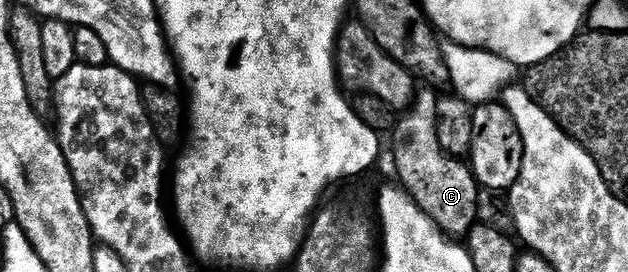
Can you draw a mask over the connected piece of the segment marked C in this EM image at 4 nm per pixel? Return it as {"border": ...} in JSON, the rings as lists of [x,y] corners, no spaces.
{"border":[[[424,86],[417,91],[410,107],[397,119],[395,129],[391,133],[392,160],[396,163],[396,176],[401,180],[397,181],[412,200],[449,236],[464,238],[478,222],[479,216],[476,215],[480,212],[482,189],[477,184],[476,175],[473,174],[471,167],[463,159],[451,156],[442,148],[442,142],[438,142],[437,99],[438,92],[435,87]]]}

